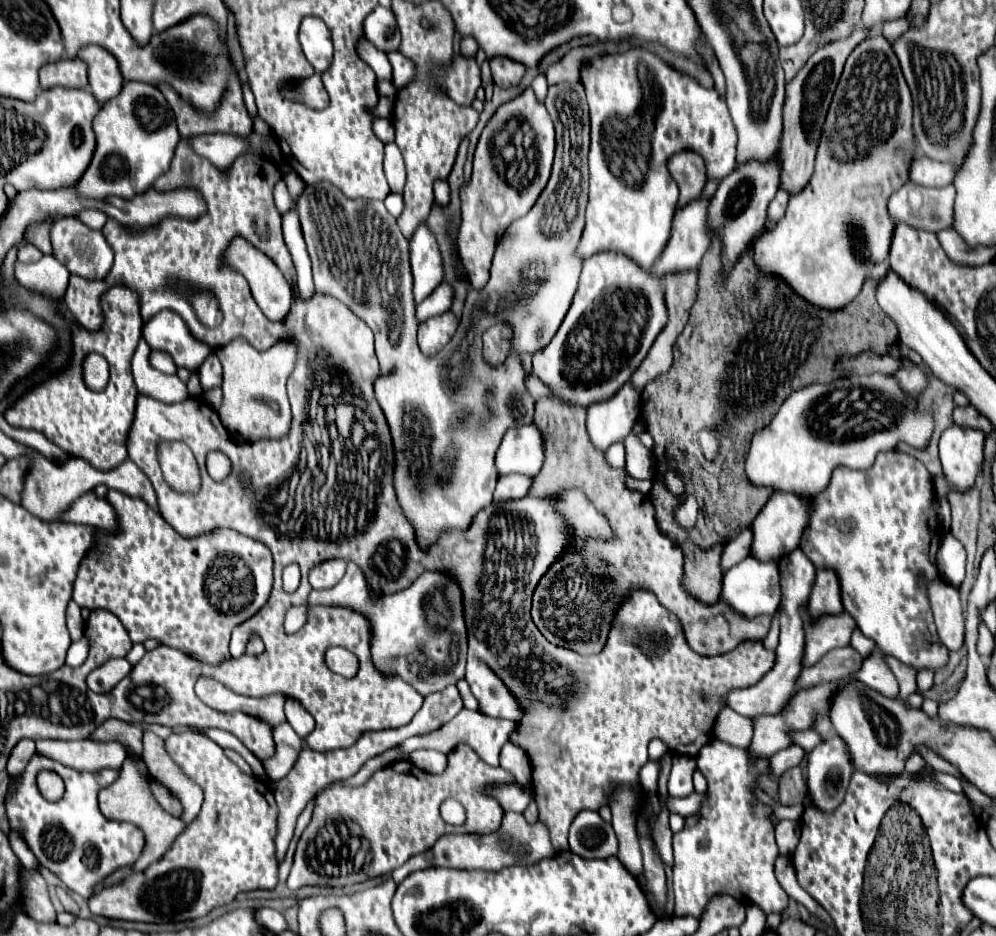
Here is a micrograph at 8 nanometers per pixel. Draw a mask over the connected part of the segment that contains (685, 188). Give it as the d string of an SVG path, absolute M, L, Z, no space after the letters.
M685 150L685 152L673 154L667 162L667 168L681 190L677 208L683 208L691 200L695 200L699 196L699 192L703 190L703 186L707 182L705 164L697 164L697 154L691 150Z

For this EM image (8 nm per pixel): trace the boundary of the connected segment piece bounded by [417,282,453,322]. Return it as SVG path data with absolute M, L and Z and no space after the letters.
M441 284L437 286L437 290L433 290L419 306L417 306L417 320L423 322L431 316L437 316L437 314L443 314L451 308L451 298L453 298L453 290L449 284Z

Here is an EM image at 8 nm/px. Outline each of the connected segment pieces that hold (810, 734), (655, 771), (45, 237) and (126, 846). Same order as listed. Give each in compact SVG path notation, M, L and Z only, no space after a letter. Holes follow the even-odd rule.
M803 730L803 732L789 732L793 744L801 746L805 752L813 750L817 744L821 744L823 740L819 738L819 734L815 734L815 730Z
M649 762L641 768L641 786L645 792L657 790L657 776L659 776L659 762Z
M45 218L39 224L33 224L25 230L25 240L33 246L37 246L43 254L51 254L51 240L49 240L49 230L53 226L53 218Z
M35 754L25 772L9 786L5 796L5 810L11 830L23 836L31 852L45 868L57 874L73 892L81 894L83 898L89 898L93 894L93 886L107 874L125 864L133 864L143 850L145 840L137 826L131 822L107 820L99 810L99 790L111 786L117 776L117 770L101 770L95 774L79 772L47 756ZM39 770L53 770L67 780L67 792L59 802L47 802L37 790L35 776Z

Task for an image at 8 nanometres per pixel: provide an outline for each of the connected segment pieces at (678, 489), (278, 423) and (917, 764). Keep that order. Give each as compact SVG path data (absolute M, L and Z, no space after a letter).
M667 472L665 484L667 484L667 488L669 488L675 496L681 496L681 494L683 494L683 480L681 480L681 476L679 476L677 472Z
M235 338L227 346L217 348L223 364L223 404L219 418L231 432L239 432L247 442L263 438L283 438L291 430L292 413L285 382L299 358L297 342L283 340L273 348L259 352L247 340Z
M913 754L913 756L907 760L905 772L907 772L907 774L917 774L917 770L925 770L925 768L927 768L927 762L925 762L919 754Z

